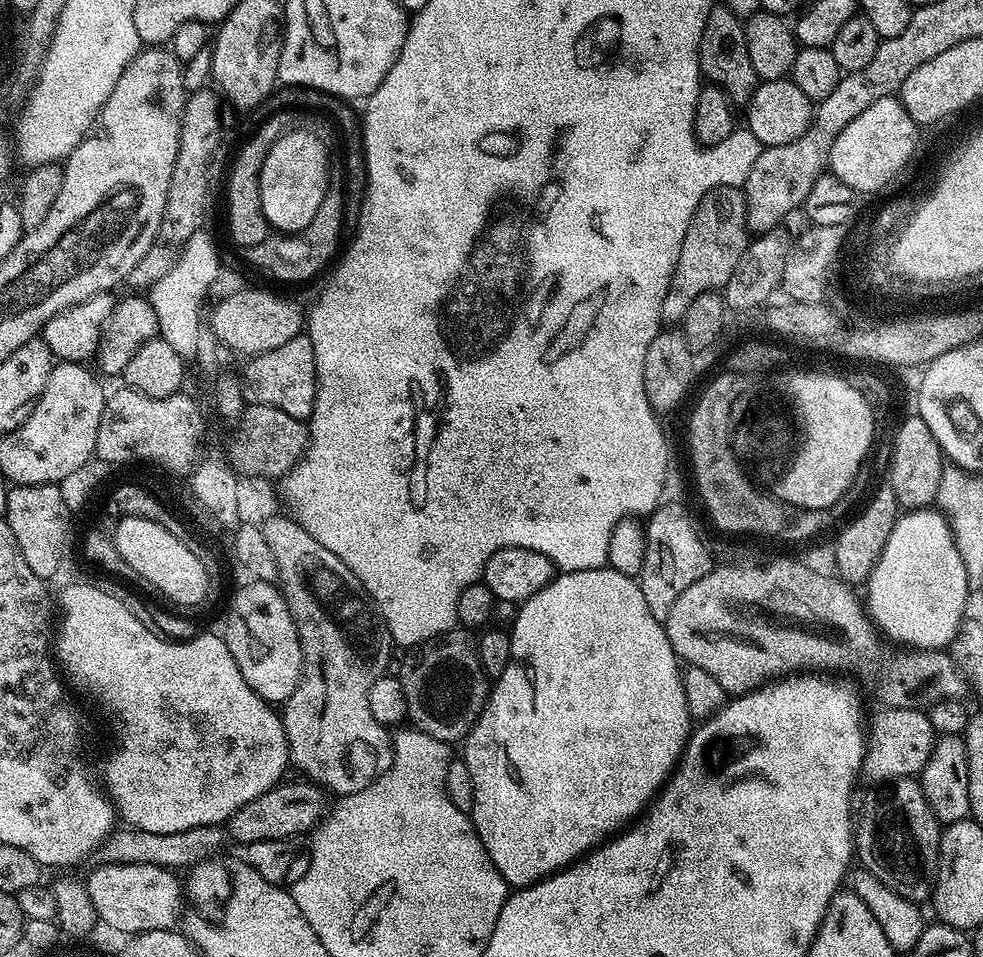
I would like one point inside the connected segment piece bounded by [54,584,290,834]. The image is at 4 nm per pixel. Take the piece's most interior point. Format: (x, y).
(193, 743)

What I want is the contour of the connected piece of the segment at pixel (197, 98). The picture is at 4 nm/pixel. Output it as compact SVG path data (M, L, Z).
M196 92L184 101L184 117L180 123L180 153L176 156L176 165L168 187L168 201L164 207L164 217L156 235L156 241L142 254L138 266L130 270L126 281L132 290L148 290L176 265L180 251L188 244L195 232L201 231L204 211L208 208L208 159L217 151L215 132L220 128L220 112L216 102L208 92Z

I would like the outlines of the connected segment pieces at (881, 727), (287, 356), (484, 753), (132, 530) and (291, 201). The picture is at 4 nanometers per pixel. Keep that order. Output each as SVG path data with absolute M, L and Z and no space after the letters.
M885 707L883 711L884 713L870 722L870 733L867 735L868 753L864 755L863 775L876 780L875 782L919 777L938 739L938 733L934 730L927 711L919 708L890 707Z
M307 334L290 338L286 346L278 346L278 350L251 357L245 364L248 364L242 375L245 401L274 406L302 421L311 417L316 401L316 363L314 346Z
M609 566L557 575L542 590L538 590L538 594L517 607L510 625L510 635L512 657L506 670L495 677L482 714L462 741L462 759L466 766L470 766L470 778L474 781L474 806L470 813L472 824L498 874L502 874L505 882L517 889L568 867L573 860L579 860L585 852L592 851L629 822L635 821L663 788L672 769L679 764L680 755L694 731L694 721L682 690L681 661L670 646L663 623L650 614L650 606L646 606L646 598L642 598L640 585L633 577L616 572Z
M126 516L115 521L114 539L118 554L126 558L132 567L150 586L158 586L166 599L175 604L203 605L206 598L208 572L202 562L189 550L186 544L178 542L166 526L158 526L158 522L150 522L150 518Z
M295 130L278 138L270 146L260 171L260 209L269 229L291 234L310 226L329 183L328 152L314 133Z

